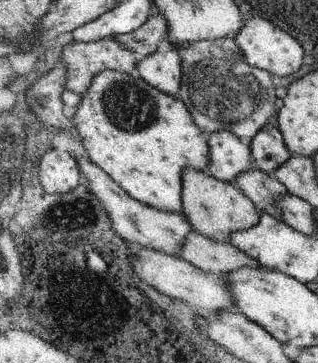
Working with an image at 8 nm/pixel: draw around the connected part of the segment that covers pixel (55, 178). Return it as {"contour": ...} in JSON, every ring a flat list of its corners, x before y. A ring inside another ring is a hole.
{"contour":[[60,150,45,153,40,163,40,183,48,193,74,191,85,183,78,158]]}

